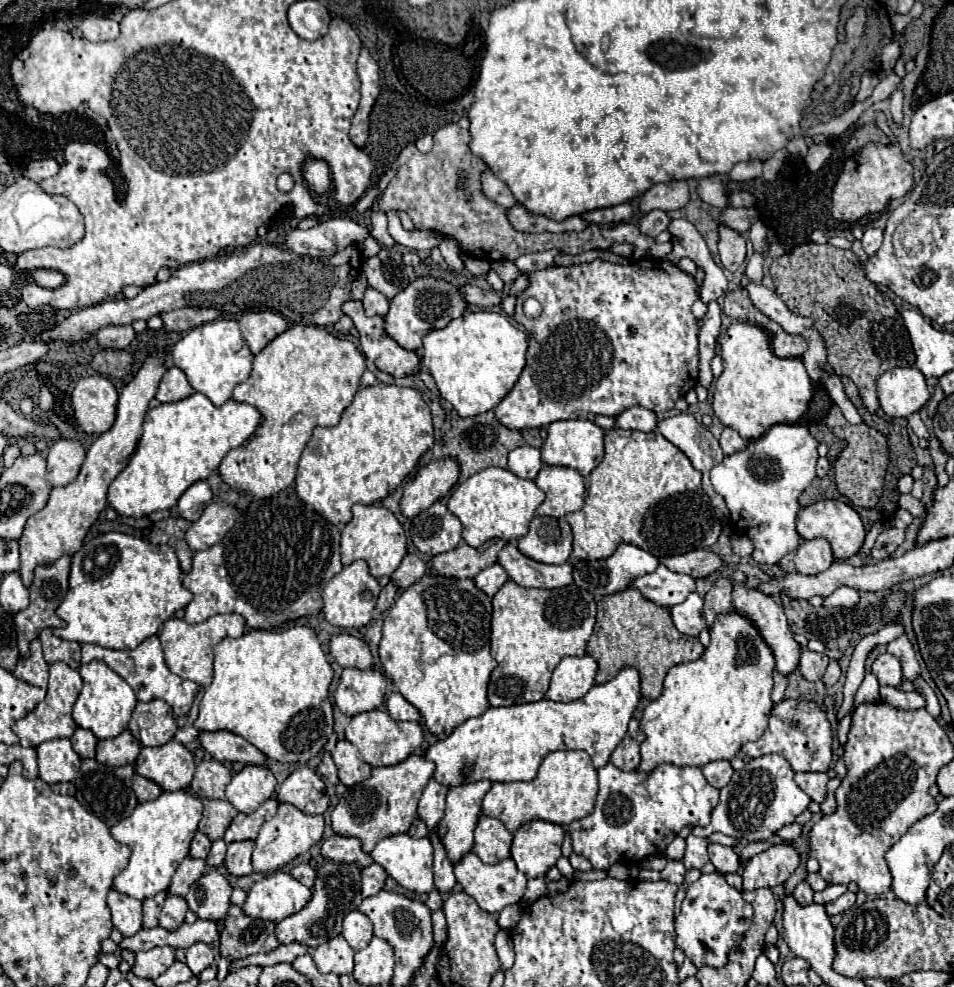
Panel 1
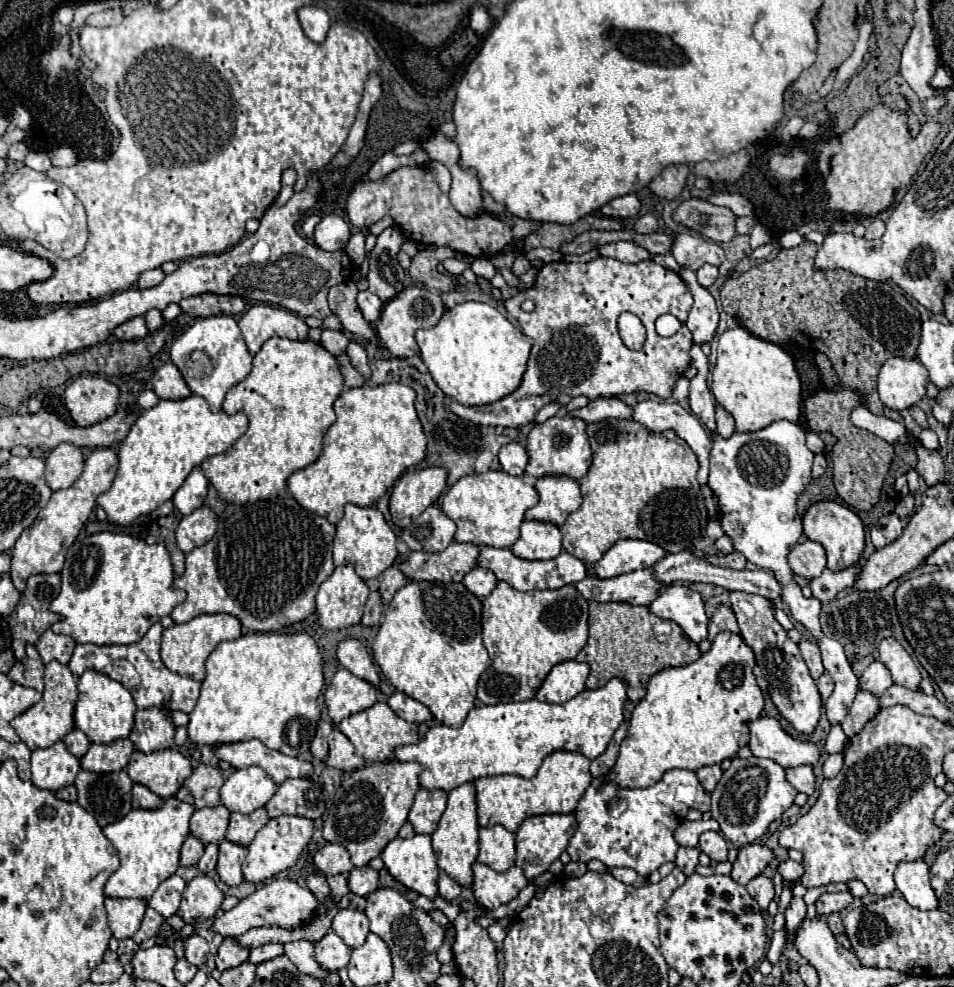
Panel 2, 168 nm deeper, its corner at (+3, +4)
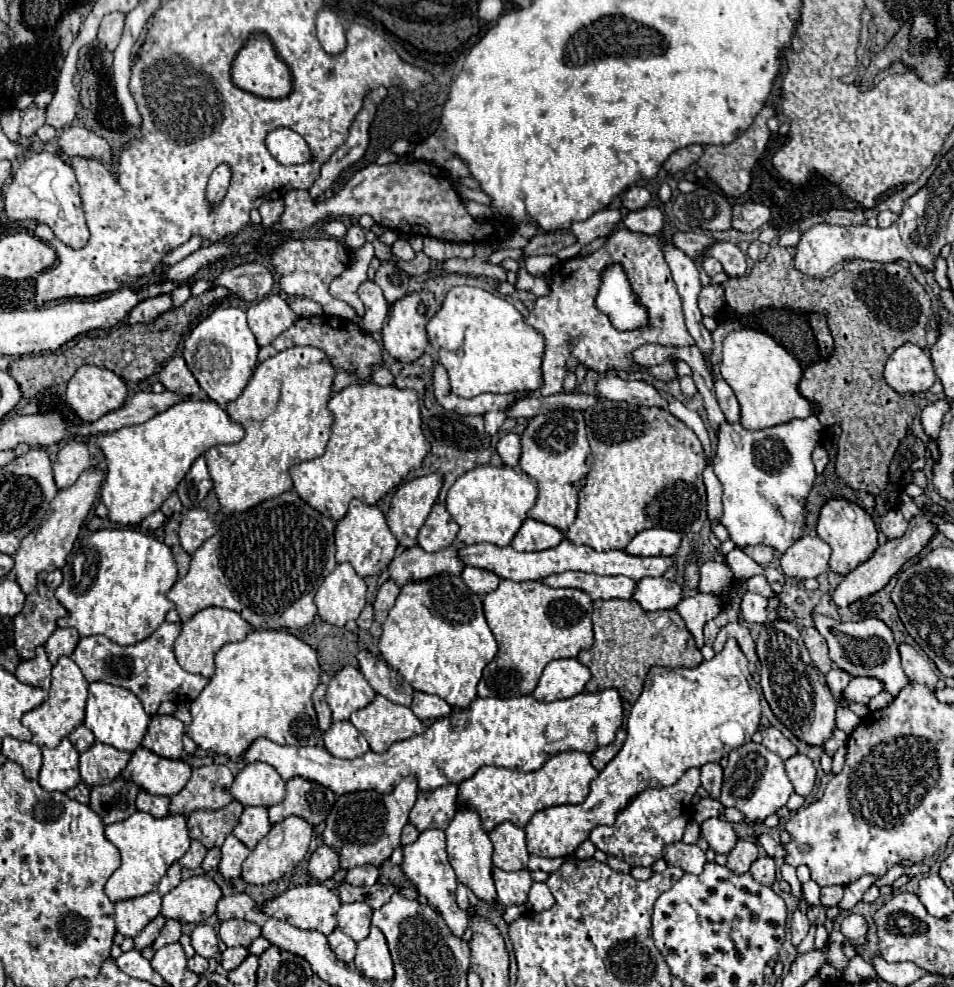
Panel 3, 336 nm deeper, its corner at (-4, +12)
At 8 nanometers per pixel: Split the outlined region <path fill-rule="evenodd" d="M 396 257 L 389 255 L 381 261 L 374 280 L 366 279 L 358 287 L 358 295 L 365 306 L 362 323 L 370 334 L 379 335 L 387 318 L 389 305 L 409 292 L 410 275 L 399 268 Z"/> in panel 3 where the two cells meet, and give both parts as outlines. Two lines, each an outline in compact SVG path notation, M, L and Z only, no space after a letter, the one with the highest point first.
M389 255L387 259L381 261L373 280L382 289L388 305L394 304L409 292L408 282L411 276L398 265L396 257Z
M366 279L358 287L358 295L365 306L362 323L370 334L379 335L387 318L389 305L382 289L373 280Z

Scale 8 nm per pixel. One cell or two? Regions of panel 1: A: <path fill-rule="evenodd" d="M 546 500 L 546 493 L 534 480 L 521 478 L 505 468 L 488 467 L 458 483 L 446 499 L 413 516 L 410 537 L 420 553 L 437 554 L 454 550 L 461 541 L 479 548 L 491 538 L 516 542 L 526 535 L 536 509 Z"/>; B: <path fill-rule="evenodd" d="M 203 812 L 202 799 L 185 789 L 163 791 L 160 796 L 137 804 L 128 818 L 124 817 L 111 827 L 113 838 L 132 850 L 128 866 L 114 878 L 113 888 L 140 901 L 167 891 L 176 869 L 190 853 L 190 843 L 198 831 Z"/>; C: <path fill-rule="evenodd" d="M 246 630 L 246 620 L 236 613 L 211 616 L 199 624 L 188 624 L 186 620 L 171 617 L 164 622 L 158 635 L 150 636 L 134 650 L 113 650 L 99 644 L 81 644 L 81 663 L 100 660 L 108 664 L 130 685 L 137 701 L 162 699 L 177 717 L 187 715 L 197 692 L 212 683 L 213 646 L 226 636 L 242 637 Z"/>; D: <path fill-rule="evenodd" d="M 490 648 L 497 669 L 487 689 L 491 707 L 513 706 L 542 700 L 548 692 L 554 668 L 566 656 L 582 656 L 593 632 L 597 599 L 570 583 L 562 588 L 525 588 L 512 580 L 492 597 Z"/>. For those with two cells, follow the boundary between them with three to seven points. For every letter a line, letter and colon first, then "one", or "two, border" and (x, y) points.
A: two, border (446, 499), (446, 507), (461, 523), (461, 537), (463, 540)
B: one
C: two, border (158, 635), (163, 660), (167, 666), (174, 673), (185, 679), (191, 679), (200, 687)
D: one

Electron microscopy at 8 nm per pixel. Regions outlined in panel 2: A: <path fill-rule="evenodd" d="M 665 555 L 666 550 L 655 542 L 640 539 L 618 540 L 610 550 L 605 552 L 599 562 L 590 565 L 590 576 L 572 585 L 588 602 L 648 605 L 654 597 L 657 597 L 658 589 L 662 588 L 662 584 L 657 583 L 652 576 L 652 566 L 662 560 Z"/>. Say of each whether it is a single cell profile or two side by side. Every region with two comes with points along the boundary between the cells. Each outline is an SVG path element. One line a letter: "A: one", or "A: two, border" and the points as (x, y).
A: two, border (650, 570), (644, 567), (619, 573), (611, 577), (590, 575)

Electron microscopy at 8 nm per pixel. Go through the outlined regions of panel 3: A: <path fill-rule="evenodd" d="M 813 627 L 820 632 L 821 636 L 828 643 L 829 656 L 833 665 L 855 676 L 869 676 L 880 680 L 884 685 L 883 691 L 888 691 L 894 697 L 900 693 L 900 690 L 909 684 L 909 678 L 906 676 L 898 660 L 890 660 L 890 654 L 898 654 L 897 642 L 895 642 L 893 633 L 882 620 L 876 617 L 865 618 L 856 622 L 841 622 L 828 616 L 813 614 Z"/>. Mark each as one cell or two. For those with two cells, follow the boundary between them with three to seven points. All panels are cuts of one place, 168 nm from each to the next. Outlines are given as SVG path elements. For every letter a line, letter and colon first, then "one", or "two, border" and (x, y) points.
A: one

